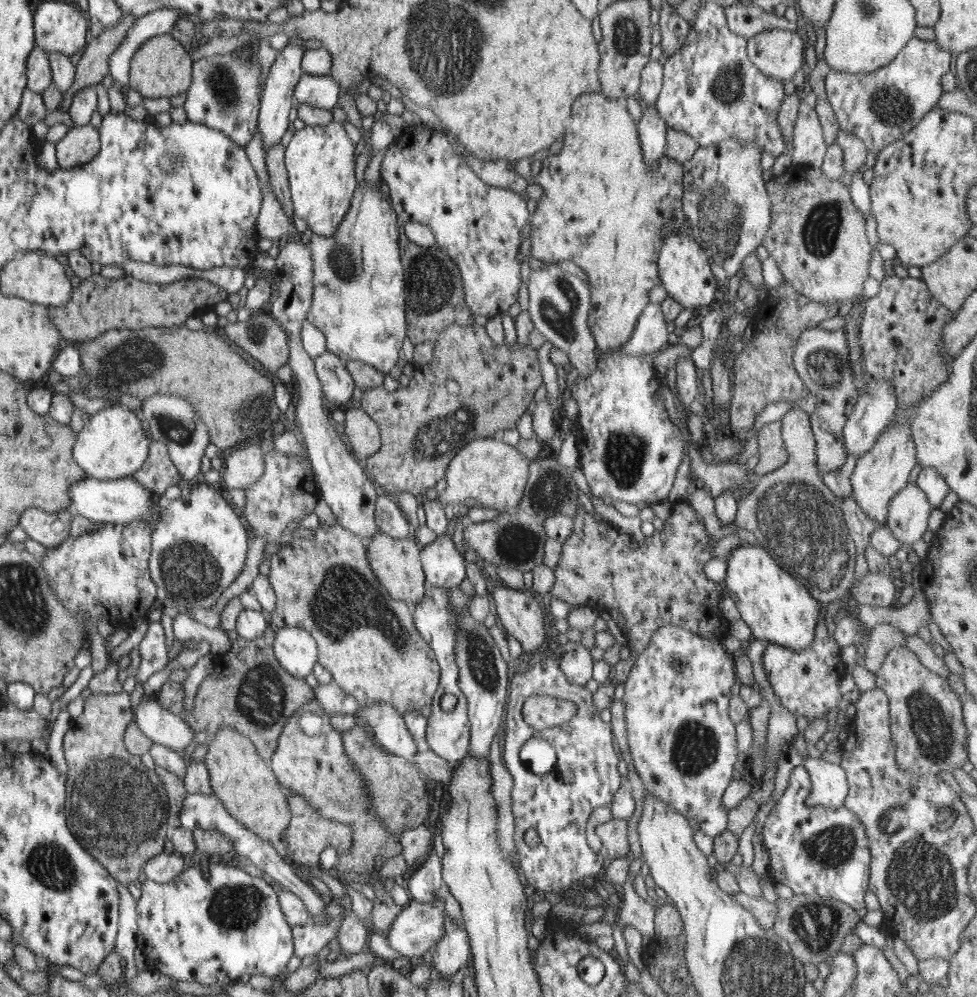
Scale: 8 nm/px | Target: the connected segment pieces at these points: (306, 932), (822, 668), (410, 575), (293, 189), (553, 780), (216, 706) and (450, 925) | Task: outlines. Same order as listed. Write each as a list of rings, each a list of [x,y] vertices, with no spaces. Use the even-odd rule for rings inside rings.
[[[314,921],[302,926],[294,926],[293,935],[298,958],[302,959],[304,956],[316,958],[318,952],[335,938],[336,927],[335,923],[322,925]]]
[[[819,617],[815,637],[804,650],[792,650],[778,644],[768,643],[762,660],[774,694],[780,704],[796,716],[804,716],[809,721],[820,718],[832,710],[841,700],[838,681],[846,674],[842,662],[841,649],[835,637],[830,636],[823,619]]]
[[[376,532],[374,538],[366,543],[368,550],[369,565],[373,573],[381,581],[386,592],[400,602],[405,602],[410,608],[422,600],[424,592],[424,573],[425,569],[420,566],[421,552],[416,546],[413,535],[408,538],[392,538],[384,532]]]
[[[343,124],[312,125],[297,130],[285,148],[285,167],[293,204],[293,216],[306,220],[309,230],[332,236],[352,205],[356,188],[354,176],[354,144],[342,128]]]
[[[544,660],[536,664],[534,668],[525,673],[515,674],[509,683],[509,700],[506,709],[506,728],[504,731],[504,754],[503,760],[514,786],[511,791],[512,813],[515,817],[515,845],[517,846],[517,857],[519,867],[524,872],[524,878],[531,887],[538,890],[543,896],[562,894],[566,889],[582,880],[593,882],[598,880],[598,874],[604,868],[603,857],[597,855],[587,843],[587,820],[594,810],[602,807],[612,806],[612,798],[622,786],[622,778],[618,772],[619,756],[615,752],[615,743],[611,731],[611,723],[600,719],[600,710],[594,706],[593,694],[584,685],[572,685],[568,682],[566,675],[558,668],[553,660]],[[549,694],[558,700],[571,700],[578,705],[578,712],[568,721],[552,728],[540,731],[534,730],[523,721],[522,705],[526,698],[534,695]],[[534,738],[546,739],[553,746],[557,755],[555,768],[538,776],[530,772],[519,757],[520,749],[527,740]],[[529,828],[536,828],[540,833],[540,843],[536,847],[530,847],[524,841],[524,833]]]
[[[262,635],[252,642],[248,641],[246,650],[256,660],[241,657],[240,642],[239,638],[231,642],[230,650],[223,658],[223,675],[211,673],[204,684],[200,684],[192,713],[187,713],[184,709],[185,691],[178,682],[168,679],[158,693],[158,701],[162,708],[183,719],[194,734],[206,733],[211,737],[222,726],[239,730],[239,734],[244,734],[254,746],[258,746],[262,758],[271,762],[290,714],[310,702],[314,694],[305,679],[291,675],[278,662],[273,653],[272,636]]]
[[[445,918],[445,936],[430,950],[429,959],[440,976],[450,981],[459,970],[464,970],[471,948],[467,931]]]

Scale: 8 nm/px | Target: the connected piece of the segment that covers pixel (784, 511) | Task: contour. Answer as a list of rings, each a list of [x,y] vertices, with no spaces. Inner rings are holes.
[[[792,408],[781,418],[781,437],[788,453],[787,463],[756,480],[756,487],[738,501],[736,522],[733,524],[754,534],[758,547],[773,556],[782,570],[797,578],[819,603],[825,605],[843,598],[851,590],[855,582],[856,548],[843,518],[840,499],[823,483],[817,469],[816,438],[811,419],[806,412],[797,408]]]

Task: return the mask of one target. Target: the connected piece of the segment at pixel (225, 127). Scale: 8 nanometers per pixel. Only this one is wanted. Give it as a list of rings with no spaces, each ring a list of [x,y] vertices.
[[[230,52],[228,56],[202,58],[194,62],[193,85],[187,90],[188,96],[184,103],[187,120],[222,131],[230,136],[235,143],[245,148],[255,136],[256,126],[260,124],[260,63],[257,52],[254,55],[240,55],[240,52]]]

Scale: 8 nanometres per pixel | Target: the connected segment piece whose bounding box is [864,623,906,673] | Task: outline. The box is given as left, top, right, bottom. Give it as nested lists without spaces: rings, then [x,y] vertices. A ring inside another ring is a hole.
[[[880,623],[871,631],[871,636],[866,642],[864,652],[864,666],[870,672],[876,673],[882,666],[886,655],[896,647],[904,646],[906,634],[890,623]]]

